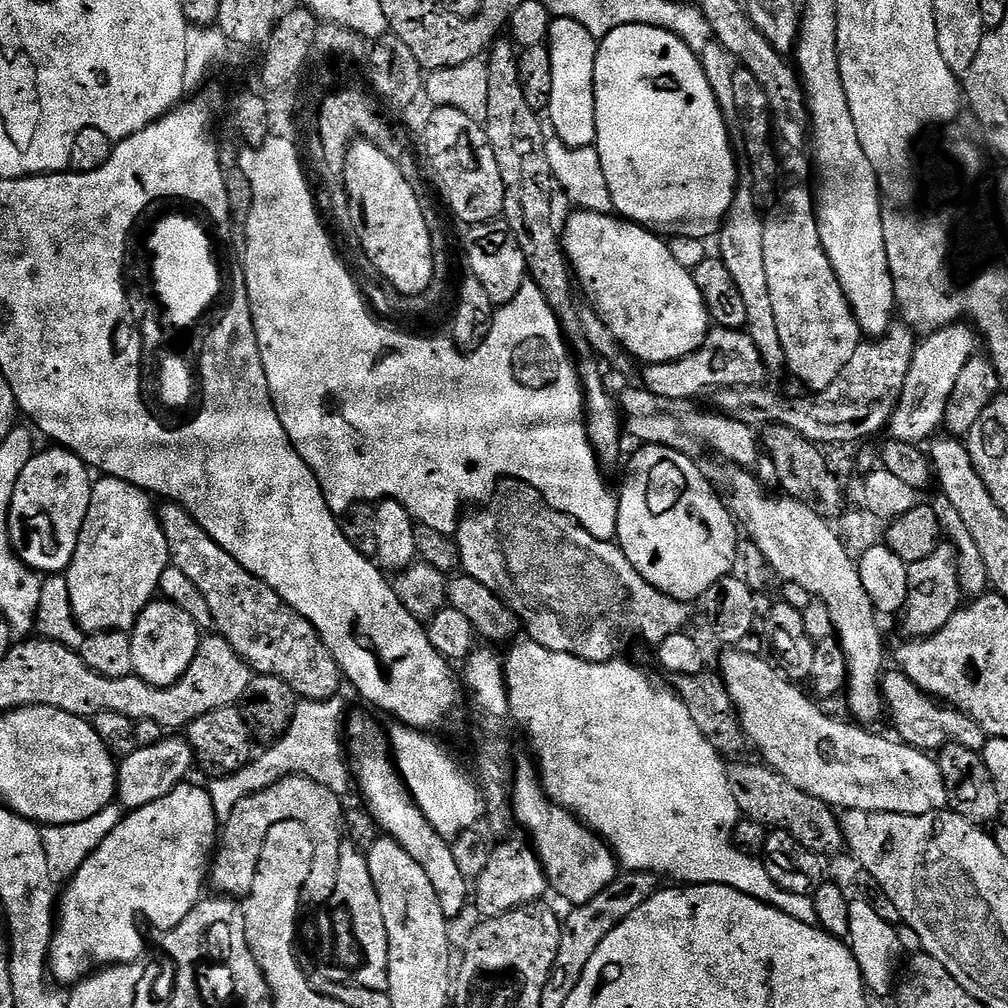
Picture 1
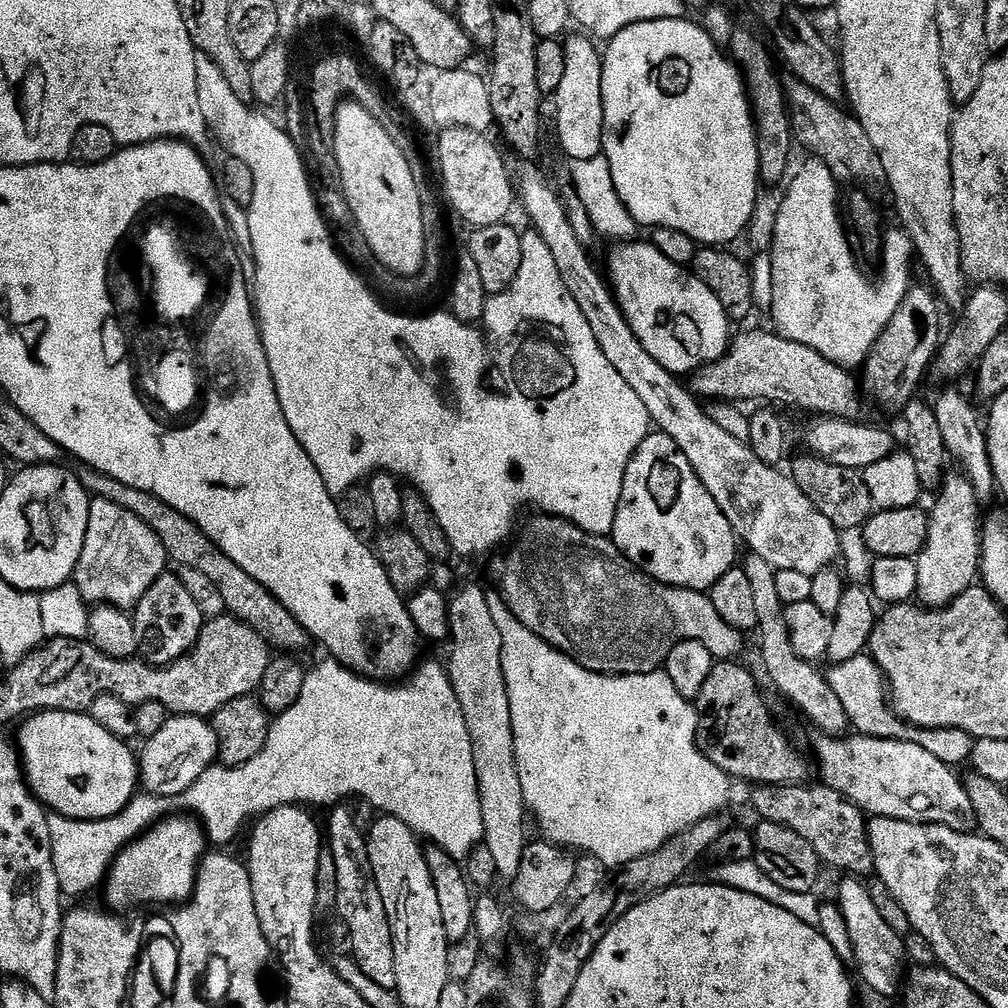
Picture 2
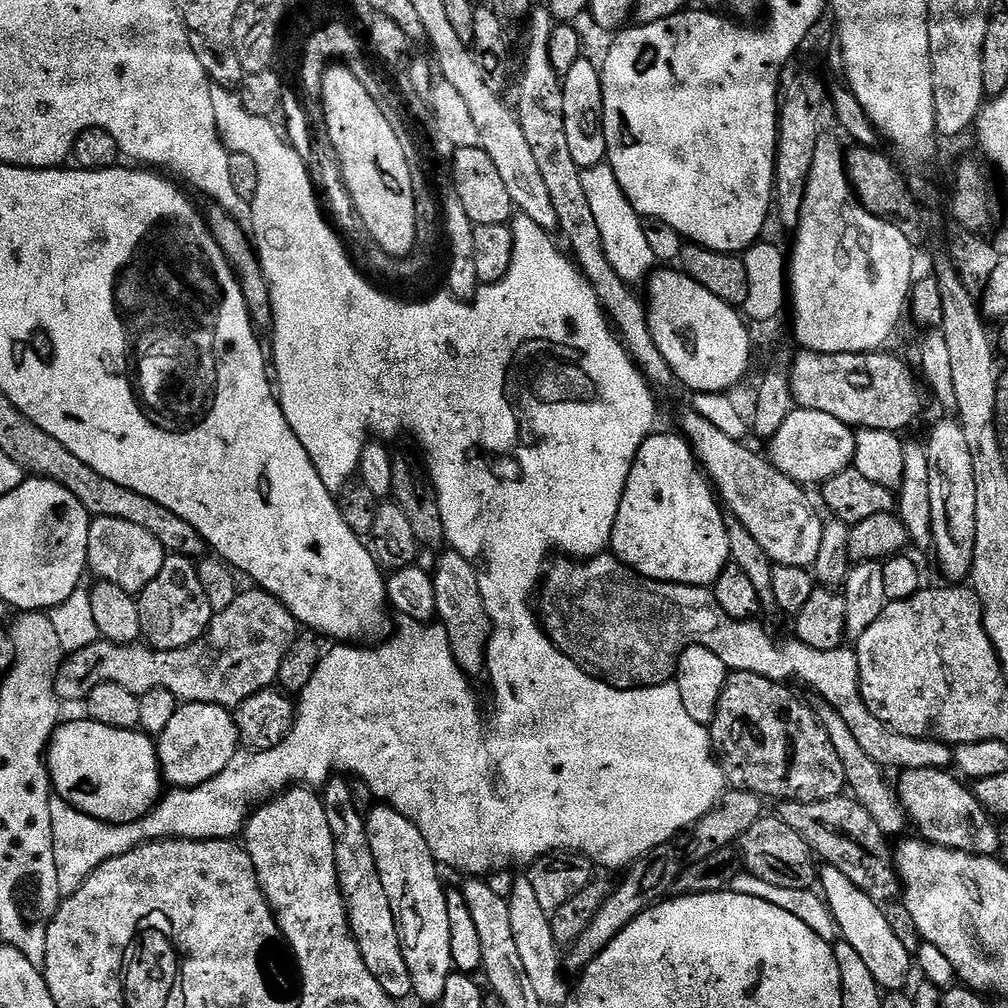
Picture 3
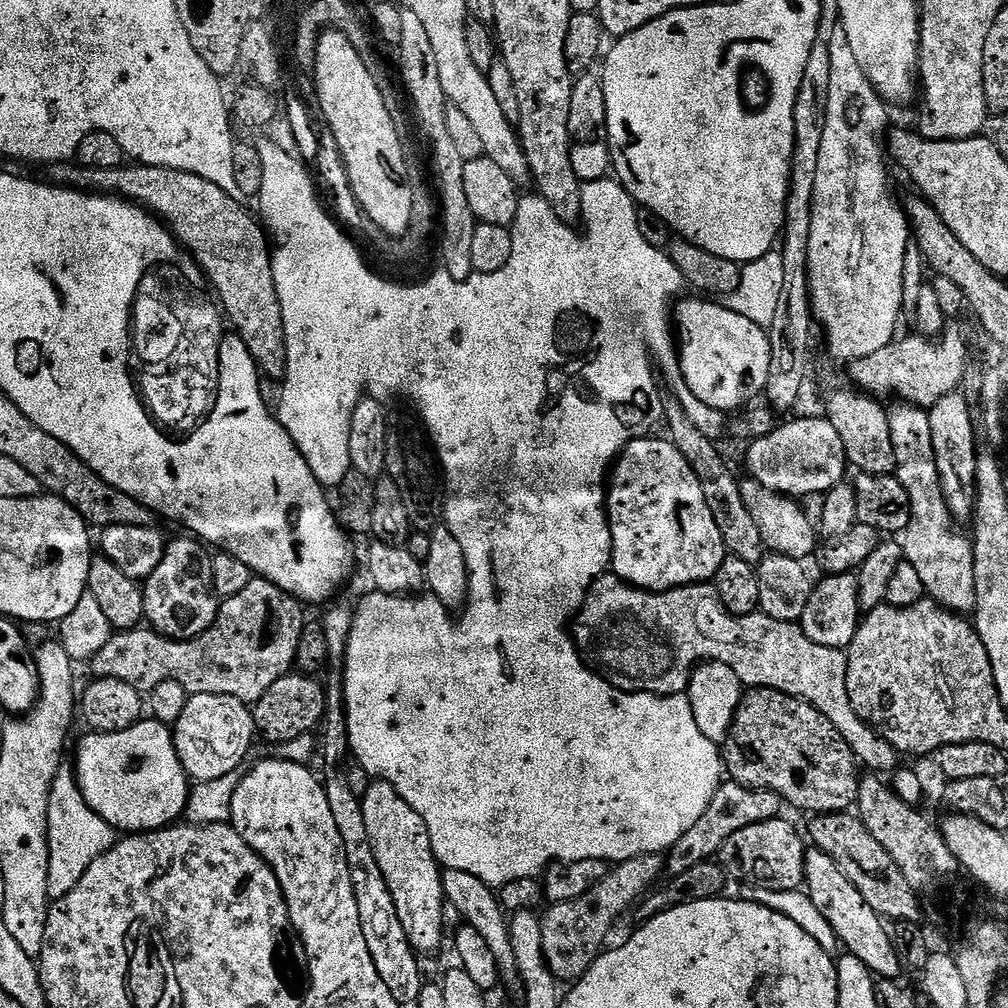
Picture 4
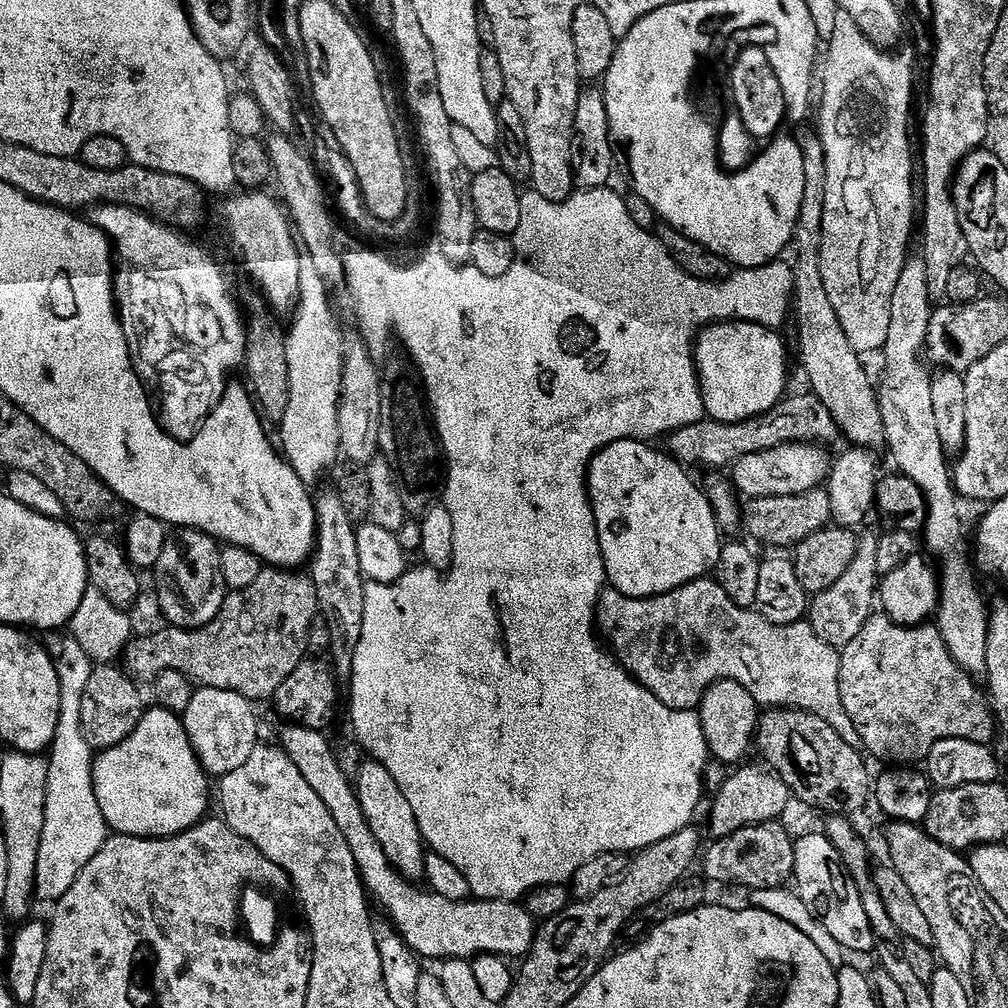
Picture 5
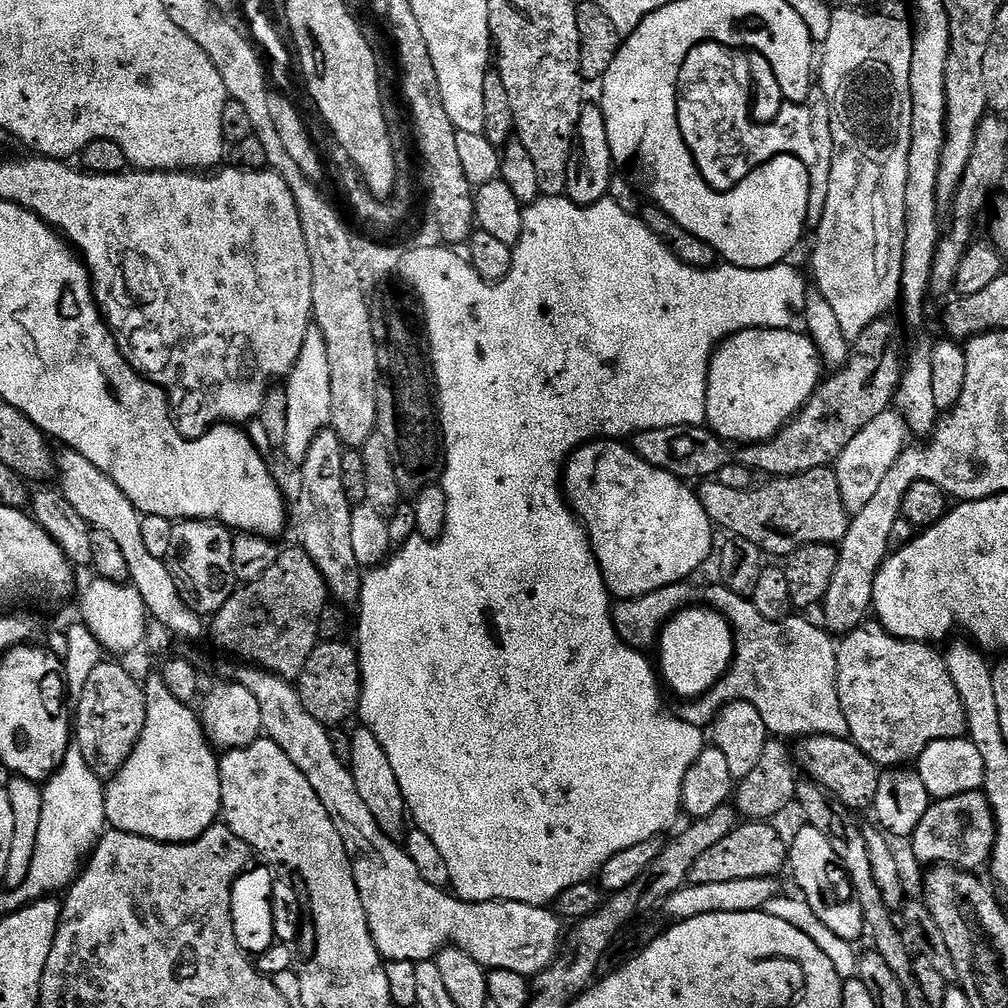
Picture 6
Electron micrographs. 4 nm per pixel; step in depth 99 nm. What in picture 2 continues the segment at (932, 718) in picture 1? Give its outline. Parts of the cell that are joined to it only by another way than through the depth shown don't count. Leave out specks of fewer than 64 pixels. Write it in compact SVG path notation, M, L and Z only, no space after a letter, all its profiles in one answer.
M871 655L856 656L842 664L832 664L829 669L826 675L830 686L834 686L834 694L838 694L838 699L846 709L851 727L859 735L875 737L878 740L910 741L911 744L929 751L934 758L953 768L959 767L962 763L965 765L971 759L975 739L964 731L954 731L952 728L915 728L897 716L888 697L884 672L876 665Z

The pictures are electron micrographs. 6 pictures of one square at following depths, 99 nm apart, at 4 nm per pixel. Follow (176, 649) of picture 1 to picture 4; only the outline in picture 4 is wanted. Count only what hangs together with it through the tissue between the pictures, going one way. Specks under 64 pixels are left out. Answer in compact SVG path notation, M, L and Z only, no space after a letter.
M169 539L162 562L158 562L158 570L154 570L142 584L145 621L154 631L172 640L201 636L216 620L222 603L214 590L213 553L199 539L188 539L192 540Z

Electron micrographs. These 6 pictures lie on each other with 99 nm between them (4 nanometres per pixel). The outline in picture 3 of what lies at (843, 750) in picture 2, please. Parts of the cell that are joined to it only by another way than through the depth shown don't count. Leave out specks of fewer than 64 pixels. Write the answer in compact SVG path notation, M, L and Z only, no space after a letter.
M909 768L901 771L898 795L909 821L920 827L919 835L930 844L973 852L975 856L996 856L1000 850L1000 828L976 800L971 787L963 788L951 771L943 768Z

